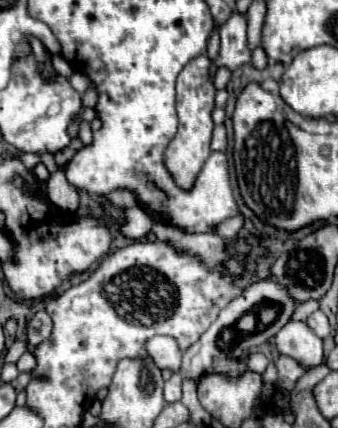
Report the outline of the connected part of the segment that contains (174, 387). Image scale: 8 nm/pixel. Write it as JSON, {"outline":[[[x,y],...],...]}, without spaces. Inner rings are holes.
{"outline":[[[173,374],[173,376],[165,382],[163,398],[165,398],[165,402],[167,402],[167,404],[181,400],[181,384],[183,384],[183,380],[181,380],[181,376],[179,376],[179,374]]]}

